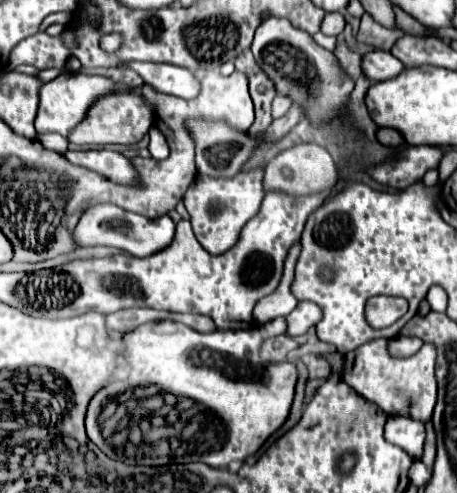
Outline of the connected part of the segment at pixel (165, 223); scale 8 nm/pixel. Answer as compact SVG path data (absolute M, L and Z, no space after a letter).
M96 205L96 207L90 207L78 221L74 229L74 239L80 247L112 245L122 251L128 251L134 257L150 257L166 249L166 245L174 241L174 231L176 231L176 225L168 215L158 219L146 219L136 213L126 213L124 209L116 209L116 205Z

